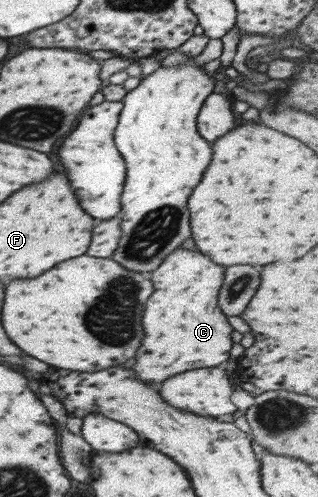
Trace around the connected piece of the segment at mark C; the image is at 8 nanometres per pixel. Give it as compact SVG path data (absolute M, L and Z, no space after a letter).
M175 250L147 277L153 292L143 307L143 340L135 354L133 376L145 384L155 384L191 368L211 368L227 361L233 329L225 314L219 312L217 300L223 268L211 264L199 252Z

